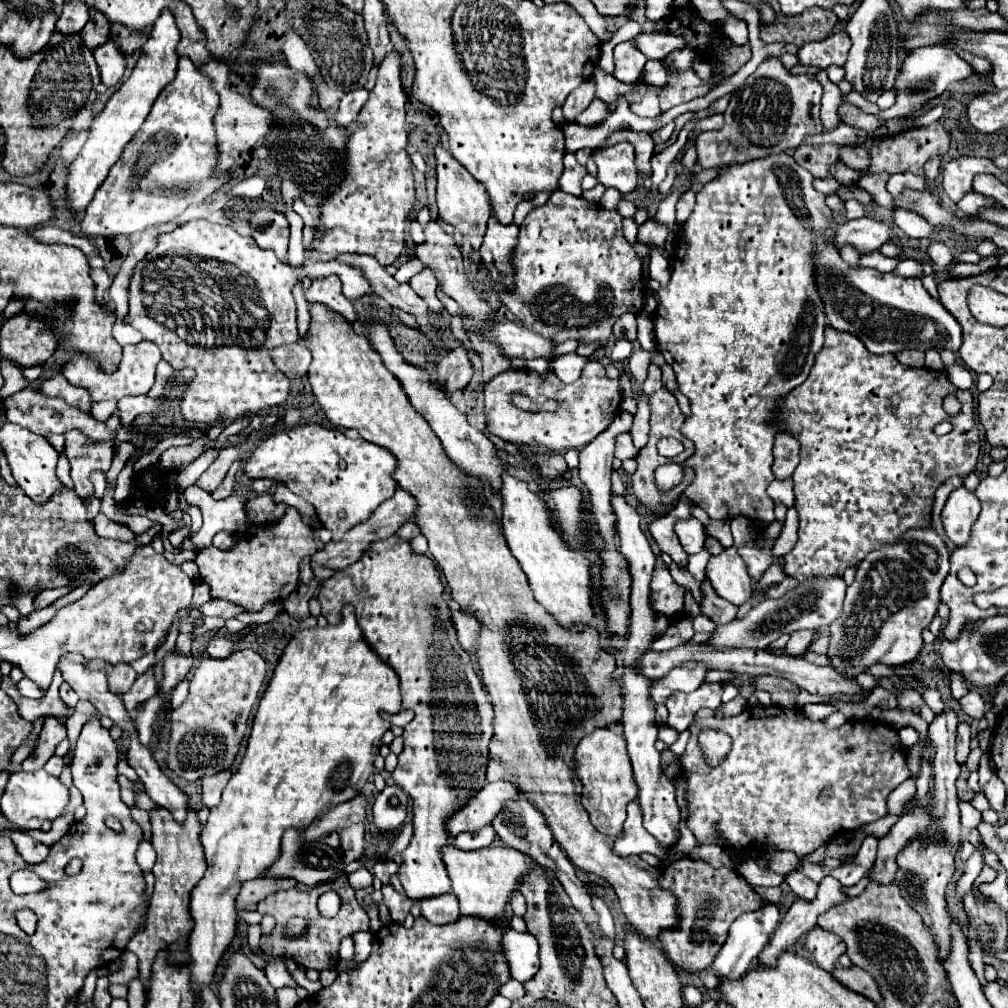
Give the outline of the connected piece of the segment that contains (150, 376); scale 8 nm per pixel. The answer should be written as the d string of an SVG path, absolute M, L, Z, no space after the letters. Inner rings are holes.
M140 341L138 345L128 345L126 351L124 351L124 357L120 361L120 367L106 375L100 371L98 363L82 357L82 355L74 355L70 357L64 365L62 365L62 371L66 375L66 379L72 383L72 385L78 385L78 387L86 387L90 391L90 397L94 401L106 401L106 399L124 399L124 397L136 397L136 395L144 395L150 391L152 383L154 383L154 373L156 373L156 365L160 361L160 351L154 343L150 341Z

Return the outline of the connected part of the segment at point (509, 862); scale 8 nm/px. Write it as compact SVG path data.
M500 845L484 847L474 853L462 853L460 849L446 847L442 849L442 859L446 863L448 877L452 881L452 891L460 901L460 913L482 917L486 921L496 921L504 917L508 901L514 895L514 891L520 887L524 875L532 867L538 867L532 855Z

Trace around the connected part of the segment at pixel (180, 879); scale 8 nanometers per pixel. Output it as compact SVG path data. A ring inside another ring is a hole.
M188 805L186 819L182 823L174 821L172 813L162 807L150 809L148 813L152 825L152 845L158 855L156 865L152 869L156 877L156 885L150 897L150 905L144 913L144 921L126 945L126 951L132 951L140 959L140 979L144 981L144 985L146 985L146 973L150 973L150 961L154 961L154 953L164 947L178 949L178 941L182 941L182 937L186 937L186 933L190 931L190 915L188 915L190 891L206 871L202 847L198 845L198 833L202 831L198 823L198 811Z

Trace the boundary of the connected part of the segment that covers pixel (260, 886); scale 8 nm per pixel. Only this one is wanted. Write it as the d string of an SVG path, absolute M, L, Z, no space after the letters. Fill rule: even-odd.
M264 877L258 881L246 881L238 893L238 909L246 909L248 905L256 905L262 901L262 897L278 891L278 889L292 889L292 887L302 887L296 879L286 877L286 879L272 879Z

